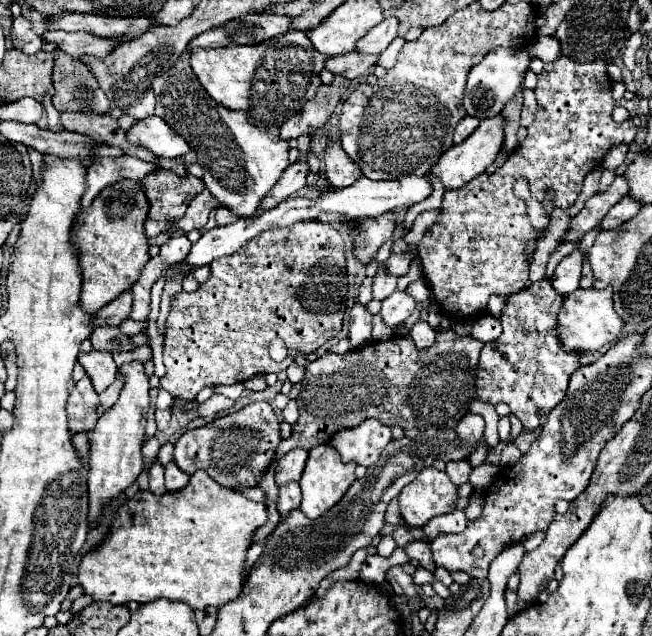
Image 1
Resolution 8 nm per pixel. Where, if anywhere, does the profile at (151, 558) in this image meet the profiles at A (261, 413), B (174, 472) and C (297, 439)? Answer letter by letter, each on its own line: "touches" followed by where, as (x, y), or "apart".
A: touches (215, 480)
B: touches (181, 488)
C: touches (264, 523)

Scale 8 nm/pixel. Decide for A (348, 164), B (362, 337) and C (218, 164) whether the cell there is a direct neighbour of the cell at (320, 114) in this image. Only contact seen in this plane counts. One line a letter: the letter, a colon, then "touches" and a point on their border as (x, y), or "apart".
A: apart
B: apart
C: touches (281, 136)

